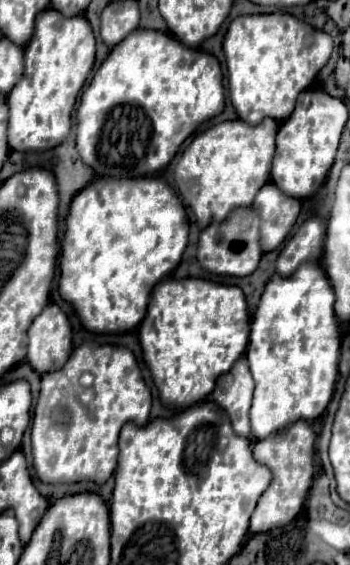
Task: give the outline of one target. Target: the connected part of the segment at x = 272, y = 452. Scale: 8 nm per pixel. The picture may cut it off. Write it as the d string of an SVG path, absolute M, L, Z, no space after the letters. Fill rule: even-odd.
M297 421L283 433L267 437L265 441L253 443L253 457L257 463L265 465L273 473L273 481L261 495L257 509L251 517L251 533L265 533L265 529L275 529L277 525L289 525L301 511L305 497L313 481L313 445L315 433L307 421Z

